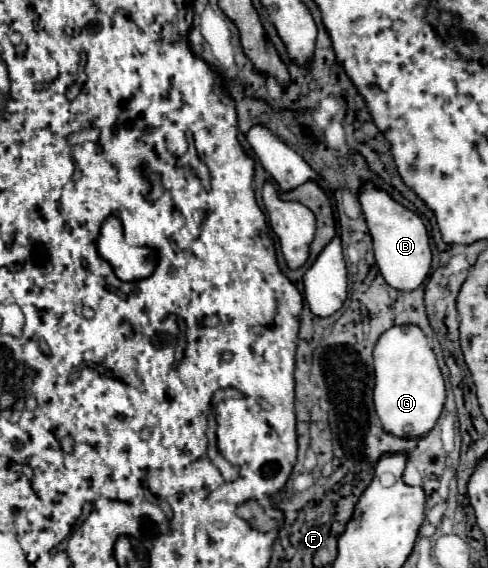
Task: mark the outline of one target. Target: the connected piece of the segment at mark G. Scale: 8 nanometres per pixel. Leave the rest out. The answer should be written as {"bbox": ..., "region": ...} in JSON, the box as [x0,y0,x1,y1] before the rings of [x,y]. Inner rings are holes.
{"bbox":[374,324,446,436],"region":[[[414,324],[388,328],[374,348],[374,406],[382,428],[394,436],[424,436],[430,432],[444,408],[446,388],[442,370],[426,334]]]}

